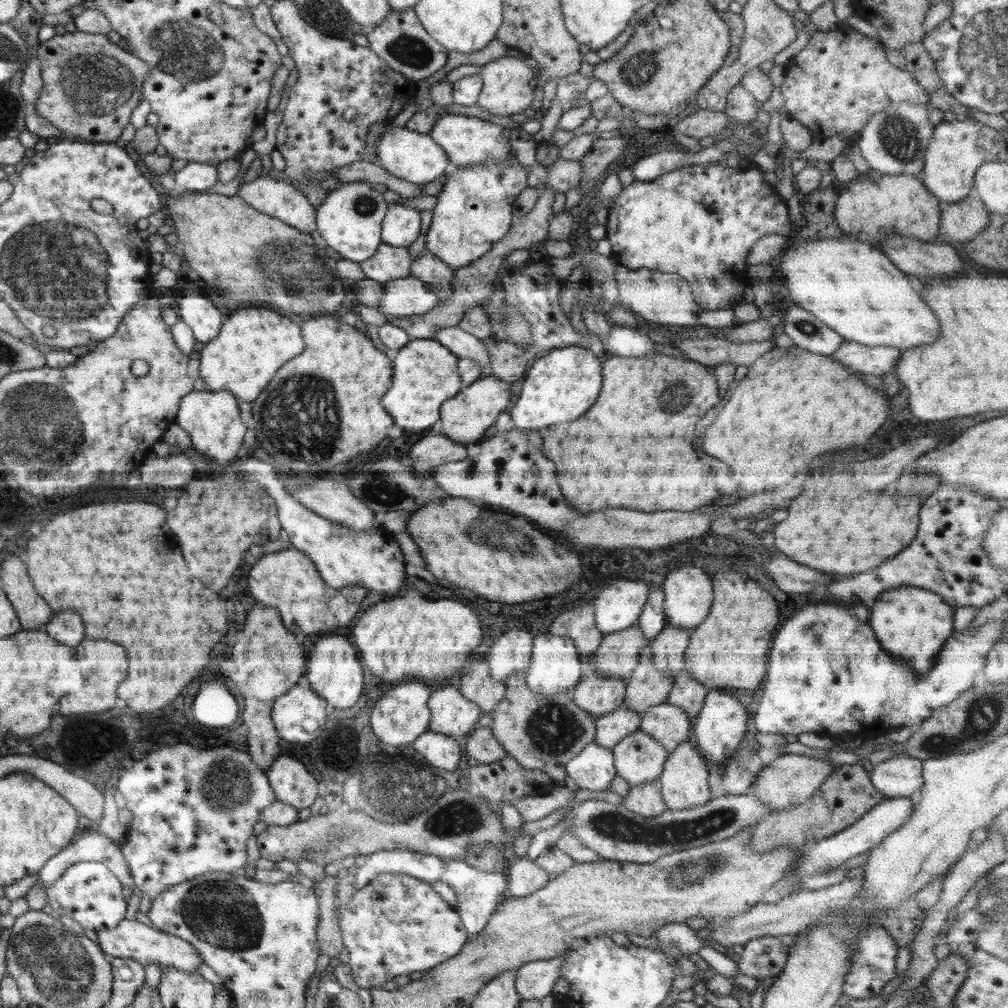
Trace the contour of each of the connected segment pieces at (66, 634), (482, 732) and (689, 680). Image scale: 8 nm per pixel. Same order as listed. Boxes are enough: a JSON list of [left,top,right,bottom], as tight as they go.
[[44,610,84,647],[466,727,507,764],[667,670,708,717]]

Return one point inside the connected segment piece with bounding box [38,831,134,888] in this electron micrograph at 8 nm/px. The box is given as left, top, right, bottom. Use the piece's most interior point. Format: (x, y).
(93, 846)

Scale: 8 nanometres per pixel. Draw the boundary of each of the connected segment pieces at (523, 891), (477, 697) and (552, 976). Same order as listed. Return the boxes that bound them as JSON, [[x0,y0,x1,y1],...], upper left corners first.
[[505,856,549,898],[458,660,505,715],[515,938,586,1000]]

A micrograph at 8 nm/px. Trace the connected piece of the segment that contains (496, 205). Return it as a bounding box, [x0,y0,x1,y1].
[425,151,527,272]

